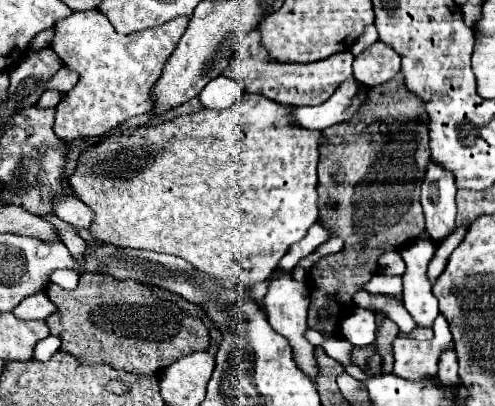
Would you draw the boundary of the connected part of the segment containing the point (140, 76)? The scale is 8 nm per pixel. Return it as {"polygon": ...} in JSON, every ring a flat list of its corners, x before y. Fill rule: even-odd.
{"polygon":[[98,10,72,12,70,16,58,20,54,24,50,48,68,68,80,74,80,80,56,106,56,136,64,140,98,138,106,130,120,126,124,120,150,112,150,90,160,78,160,72,174,52,186,26,188,18,180,16,168,24,124,36,118,34,112,24,108,24,108,18]]}

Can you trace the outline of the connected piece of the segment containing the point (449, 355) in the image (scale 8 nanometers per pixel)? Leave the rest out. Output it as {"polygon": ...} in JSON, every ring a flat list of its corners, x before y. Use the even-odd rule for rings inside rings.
{"polygon":[[452,350,444,352,444,356,440,358,438,378,442,380,444,386,460,388,460,378,458,378,458,368,456,368,456,352,452,352]]}

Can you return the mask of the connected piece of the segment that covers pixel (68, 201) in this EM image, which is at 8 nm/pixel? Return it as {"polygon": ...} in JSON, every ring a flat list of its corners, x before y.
{"polygon":[[64,196,64,200,56,200,56,208,54,208,54,214,72,224,74,228,90,228,92,220,94,220,94,212,82,202,78,200,76,196]]}

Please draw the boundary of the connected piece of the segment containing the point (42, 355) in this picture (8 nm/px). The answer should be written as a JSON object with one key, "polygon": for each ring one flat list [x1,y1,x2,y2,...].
{"polygon":[[46,336,44,340,36,342,32,358,38,360,38,362,46,362,58,348,60,348,60,340,58,340,58,336]]}

